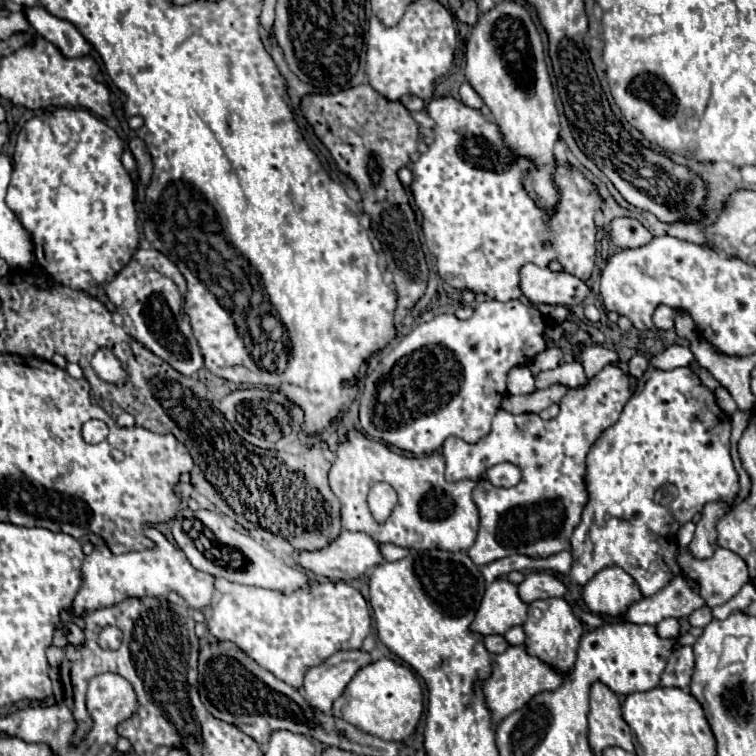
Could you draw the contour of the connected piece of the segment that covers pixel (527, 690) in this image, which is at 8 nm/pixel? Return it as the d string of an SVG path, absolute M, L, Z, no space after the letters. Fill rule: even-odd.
M508 646L506 652L496 654L492 660L494 668L490 680L484 684L484 696L494 722L500 722L504 716L522 708L534 694L542 690L556 690L564 680L564 674L558 668L542 662L536 656L530 656L524 646Z

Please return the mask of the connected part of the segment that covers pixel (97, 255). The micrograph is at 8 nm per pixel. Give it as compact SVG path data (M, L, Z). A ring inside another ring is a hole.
M84 108L48 110L28 120L18 134L6 204L32 234L34 256L40 268L62 286L88 290L90 286L110 282L138 248L134 184L120 162L122 152L124 144L120 136Z

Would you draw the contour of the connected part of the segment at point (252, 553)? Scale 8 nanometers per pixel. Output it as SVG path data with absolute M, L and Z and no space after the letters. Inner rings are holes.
M180 510L180 514L178 514L176 520L172 522L172 534L174 534L176 544L178 544L178 546L182 548L182 552L188 556L190 564L192 564L194 568L202 570L202 572L208 572L208 574L216 576L216 578L226 578L226 580L230 580L230 582L238 582L238 584L260 586L260 588L266 588L266 590L278 590L278 592L282 592L282 594L292 594L294 590L298 590L298 588L308 588L310 584L316 582L316 580L310 578L306 572L300 572L300 570L296 570L296 568L286 566L286 564L284 564L282 560L278 560L272 552L268 552L266 548L262 548L260 544L256 544L250 536L244 536L244 534L236 532L236 530L230 528L226 522L218 522L218 514L216 514L216 512L210 512L210 510L198 510L198 512L186 512L186 514L184 514L184 512ZM182 518L196 518L196 520L200 520L206 528L210 528L210 530L214 532L214 536L218 538L220 544L240 550L242 556L244 556L244 568L240 568L240 570L224 568L224 566L218 566L218 564L214 564L212 560L208 560L208 558L206 558L206 556L194 546L194 540L182 530L182 526L180 526L180 524L182 524Z

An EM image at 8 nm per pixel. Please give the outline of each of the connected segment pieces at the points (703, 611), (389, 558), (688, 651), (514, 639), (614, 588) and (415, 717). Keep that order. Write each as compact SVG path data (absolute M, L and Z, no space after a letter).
M702 606L702 608L694 610L694 612L688 616L688 620L690 620L692 626L700 626L700 628L704 628L704 626L712 620L712 610L710 610L708 606Z
M382 544L382 554L384 554L384 560L386 562L394 562L394 560L406 558L408 550L406 548L400 548L400 546L394 546L394 544Z
M680 646L678 650L672 652L668 666L662 674L660 686L676 686L682 690L690 688L692 682L692 674L694 674L694 654L690 646Z
M514 626L512 630L508 630L504 634L504 638L510 642L510 644L524 644L526 642L526 632L522 626Z
M610 566L594 574L582 588L582 600L590 612L602 616L620 616L632 602L638 602L642 592L634 578L618 566Z
M380 658L374 664L362 668L352 678L348 688L350 688L350 700L348 692L346 696L340 696L332 708L334 716L346 718L350 724L382 740L406 740L412 736L422 718L424 692L418 678L408 666L402 666L390 658Z

